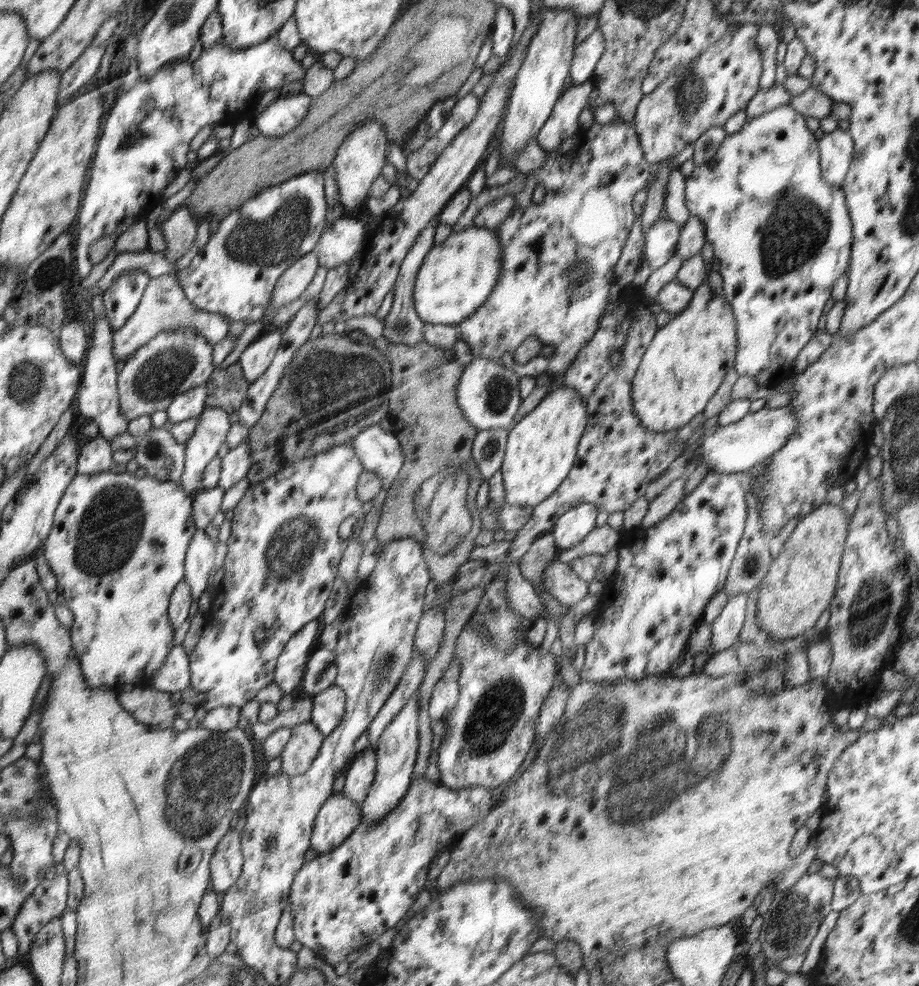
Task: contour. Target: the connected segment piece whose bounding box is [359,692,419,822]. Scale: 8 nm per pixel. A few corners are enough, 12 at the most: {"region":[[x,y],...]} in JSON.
{"region":[[419,693],[373,748],[376,774],[361,822],[382,820],[411,787]]}

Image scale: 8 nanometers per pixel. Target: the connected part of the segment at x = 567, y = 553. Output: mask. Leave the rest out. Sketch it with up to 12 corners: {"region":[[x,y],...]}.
{"region":[[595,527],[579,544],[563,550],[558,561],[605,555],[618,547],[619,530]]}

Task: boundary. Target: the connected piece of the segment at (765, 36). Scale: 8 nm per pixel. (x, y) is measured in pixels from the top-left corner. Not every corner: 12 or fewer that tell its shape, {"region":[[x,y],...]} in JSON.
{"region":[[772,25],[759,27],[757,45],[762,54],[762,89],[774,86],[776,48],[780,32]]}

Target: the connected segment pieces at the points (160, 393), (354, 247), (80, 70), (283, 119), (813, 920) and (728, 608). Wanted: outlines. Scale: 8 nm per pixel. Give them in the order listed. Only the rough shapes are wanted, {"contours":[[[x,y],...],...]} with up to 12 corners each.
{"contours":[[[161,330],[117,376],[128,422],[205,384],[214,344]],[[348,217],[326,226],[315,248],[320,266],[352,262],[367,228]],[[91,44],[61,74],[58,109],[72,102],[100,67],[104,45]],[[281,95],[253,114],[260,135],[279,137],[306,118],[313,97]],[[820,872],[776,893],[762,915],[766,960],[806,953],[831,912]],[[747,593],[727,599],[711,625],[709,653],[737,642]]]}

